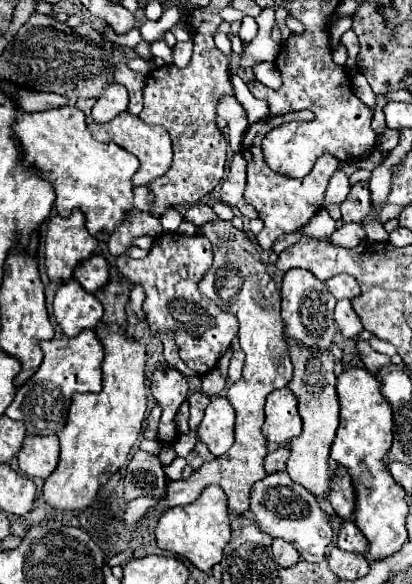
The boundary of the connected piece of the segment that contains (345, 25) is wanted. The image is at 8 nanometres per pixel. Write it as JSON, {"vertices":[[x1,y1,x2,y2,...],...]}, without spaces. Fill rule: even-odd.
{"vertices":[[343,17,342,19,336,20,336,23,330,26,328,35,332,35,332,47,338,47,340,43,340,37,352,28,352,17]]}

